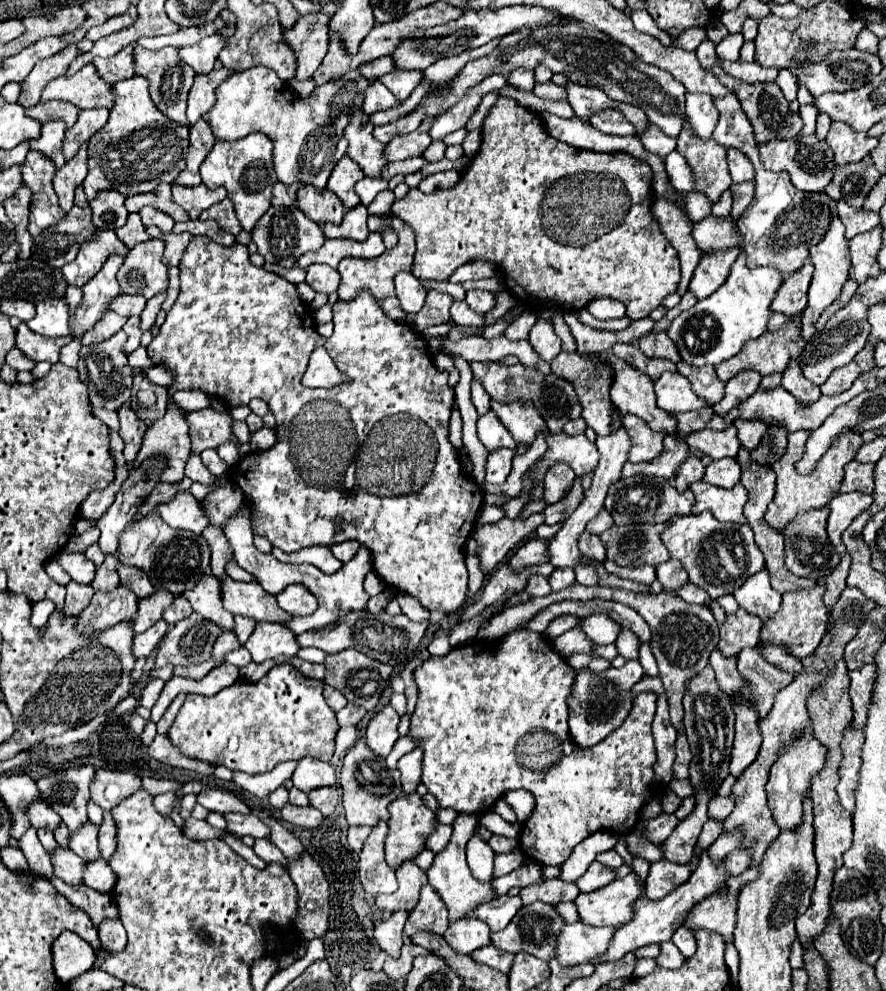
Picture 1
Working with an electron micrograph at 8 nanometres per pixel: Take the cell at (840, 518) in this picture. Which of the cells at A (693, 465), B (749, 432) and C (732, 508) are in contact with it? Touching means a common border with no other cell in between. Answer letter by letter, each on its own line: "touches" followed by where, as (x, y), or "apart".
A: apart
B: apart
C: apart

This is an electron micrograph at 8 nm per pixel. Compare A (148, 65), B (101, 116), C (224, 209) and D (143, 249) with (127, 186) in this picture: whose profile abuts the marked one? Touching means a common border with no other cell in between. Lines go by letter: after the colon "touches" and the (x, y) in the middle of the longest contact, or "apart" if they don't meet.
A: touches (155, 104)
B: touches (100, 128)
C: apart
D: apart

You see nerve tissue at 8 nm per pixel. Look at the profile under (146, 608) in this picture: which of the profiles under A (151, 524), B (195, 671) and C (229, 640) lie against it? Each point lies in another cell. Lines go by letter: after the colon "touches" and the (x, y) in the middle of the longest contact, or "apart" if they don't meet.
A: touches (167, 590)
B: apart
C: apart

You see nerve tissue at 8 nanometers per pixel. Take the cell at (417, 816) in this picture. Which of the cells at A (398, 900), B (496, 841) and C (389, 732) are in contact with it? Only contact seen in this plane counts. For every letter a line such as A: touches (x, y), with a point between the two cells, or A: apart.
A: touches (402, 861)
B: apart
C: apart

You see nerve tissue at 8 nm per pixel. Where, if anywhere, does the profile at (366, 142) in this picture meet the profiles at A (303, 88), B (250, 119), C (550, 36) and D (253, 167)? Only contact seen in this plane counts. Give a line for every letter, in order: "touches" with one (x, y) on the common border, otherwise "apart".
A: apart
B: touches (346, 127)
C: touches (375, 137)
D: apart

